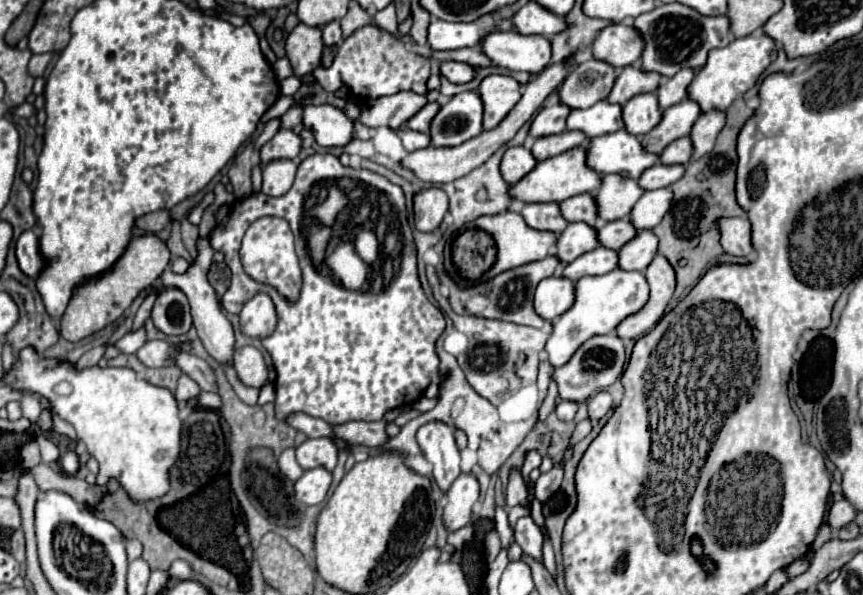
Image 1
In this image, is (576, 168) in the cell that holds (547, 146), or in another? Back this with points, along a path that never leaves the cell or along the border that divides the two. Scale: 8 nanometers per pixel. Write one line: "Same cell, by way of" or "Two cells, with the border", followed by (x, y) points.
Two cells, with the border (539, 162), (550, 159), (550, 157), (556, 157), (556, 155), (561, 155), (564, 151), (569, 151), (574, 149), (574, 147), (587, 143)

